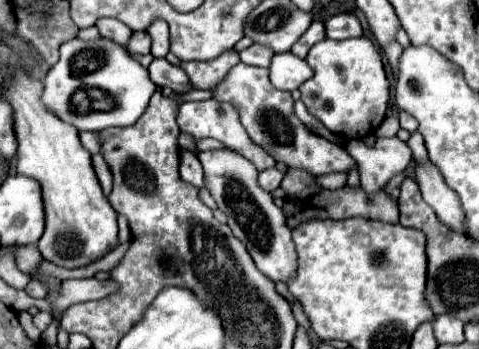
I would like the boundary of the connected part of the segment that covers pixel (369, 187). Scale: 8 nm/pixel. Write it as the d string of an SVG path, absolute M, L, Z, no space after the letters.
M397 136L377 138L373 146L367 146L363 140L349 140L345 148L359 164L361 186L365 192L381 190L391 176L403 172L413 160L409 146Z

